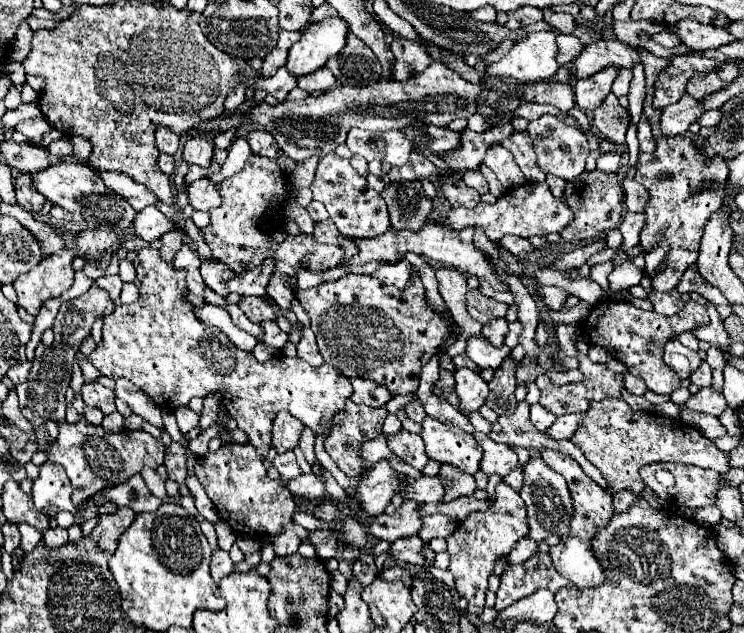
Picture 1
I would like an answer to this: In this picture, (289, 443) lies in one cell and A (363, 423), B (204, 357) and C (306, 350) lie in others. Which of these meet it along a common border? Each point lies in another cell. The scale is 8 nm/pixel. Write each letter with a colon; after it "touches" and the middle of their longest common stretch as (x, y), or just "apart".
A: apart
B: touches (274, 418)
C: apart

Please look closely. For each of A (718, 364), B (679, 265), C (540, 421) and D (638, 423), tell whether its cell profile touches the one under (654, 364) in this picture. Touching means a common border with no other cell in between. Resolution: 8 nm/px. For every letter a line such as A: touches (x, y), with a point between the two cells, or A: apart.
A: apart
B: apart
C: apart
D: apart

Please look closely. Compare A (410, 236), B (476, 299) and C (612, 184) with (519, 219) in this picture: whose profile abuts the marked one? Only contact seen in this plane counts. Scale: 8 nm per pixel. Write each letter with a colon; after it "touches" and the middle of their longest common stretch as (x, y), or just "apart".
A: touches (458, 228)
B: apart
C: touches (571, 217)

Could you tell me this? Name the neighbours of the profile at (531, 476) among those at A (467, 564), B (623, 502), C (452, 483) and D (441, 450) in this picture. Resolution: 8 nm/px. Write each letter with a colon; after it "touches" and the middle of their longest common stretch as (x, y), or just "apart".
A: touches (526, 511)
B: apart
C: apart
D: apart

